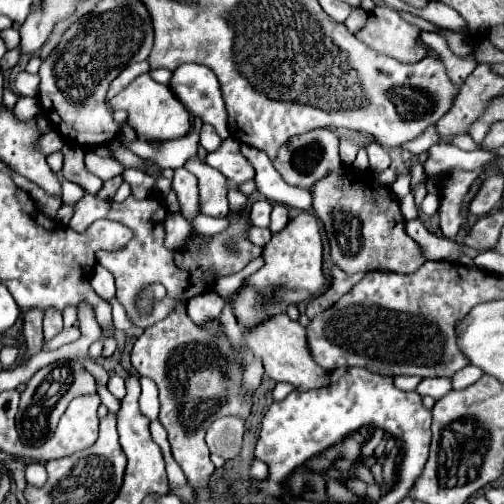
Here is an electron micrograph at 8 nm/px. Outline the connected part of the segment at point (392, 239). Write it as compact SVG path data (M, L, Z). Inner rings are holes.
M343 167L341 175L329 175L313 185L313 209L325 225L331 259L347 275L367 271L391 271L409 275L417 271L427 257L421 247L405 233L405 219L399 203L389 189L383 189L373 175L357 173L353 167Z

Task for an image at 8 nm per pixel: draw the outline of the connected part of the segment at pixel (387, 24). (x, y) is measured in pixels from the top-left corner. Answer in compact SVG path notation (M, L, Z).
M377 7L355 37L373 51L401 63L417 63L429 55L419 41L419 27L403 21L399 13L389 7Z

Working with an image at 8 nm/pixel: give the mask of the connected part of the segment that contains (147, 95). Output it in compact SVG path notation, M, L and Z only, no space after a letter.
M149 73L139 75L129 87L109 101L111 109L125 109L127 123L135 129L141 141L171 141L185 137L191 131L191 115L181 105L181 101L171 93L169 85L161 85L149 77Z

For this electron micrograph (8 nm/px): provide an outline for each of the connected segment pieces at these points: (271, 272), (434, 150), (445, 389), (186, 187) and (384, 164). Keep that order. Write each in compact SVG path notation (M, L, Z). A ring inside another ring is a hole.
M303 211L295 219L291 219L285 229L271 237L271 241L263 249L263 255L265 265L247 279L247 285L241 289L241 295L233 305L237 321L241 321L245 329L277 313L285 313L291 303L299 305L303 299L313 297L325 281L321 271L323 243L318 218L313 213Z
M441 143L441 145L433 145L429 149L429 157L427 161L423 163L425 171L429 175L435 175L435 173L447 173L447 171L455 171L455 169L461 169L461 171L473 171L481 167L489 167L493 163L497 163L497 155L493 153L487 153L487 151L461 151L459 147L453 147L453 145L447 145L447 143Z
M423 379L417 387L419 395L431 395L433 399L441 399L445 397L449 391L453 391L451 387L451 379Z
M175 169L175 177L173 177L173 191L177 193L179 199L179 207L181 207L181 215L191 223L197 215L201 215L199 211L199 189L197 189L197 177L193 173L189 173L187 169Z
M371 143L367 147L367 155L369 155L369 163L371 163L371 171L379 173L385 171L391 165L391 157L389 151L385 147L381 147L379 143Z

